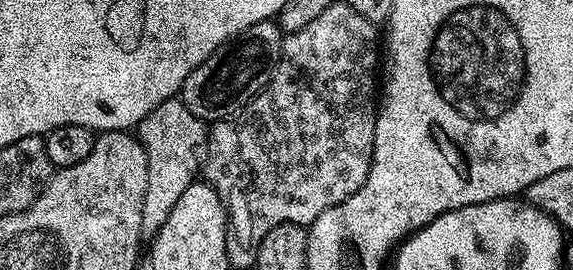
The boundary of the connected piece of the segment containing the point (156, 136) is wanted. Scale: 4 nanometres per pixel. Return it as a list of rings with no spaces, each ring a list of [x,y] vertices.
[[[178,97],[157,104],[157,108],[153,108],[153,112],[149,112],[149,116],[145,116],[145,120],[139,123],[137,137],[145,148],[147,167],[149,168],[145,204],[141,208],[141,228],[144,235],[153,236],[158,232],[161,224],[165,224],[165,219],[168,218],[173,204],[177,204],[177,200],[181,200],[181,192],[185,192],[185,188],[189,188],[192,182],[196,181],[201,170],[201,159],[205,153],[208,129],[208,123],[193,116],[193,112],[189,112],[189,108]]]

